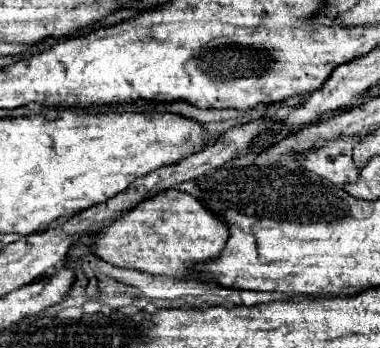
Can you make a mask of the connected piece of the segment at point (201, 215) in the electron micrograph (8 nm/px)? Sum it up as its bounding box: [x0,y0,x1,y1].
[93,189,227,279]

